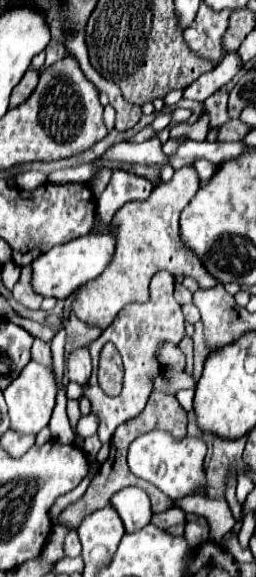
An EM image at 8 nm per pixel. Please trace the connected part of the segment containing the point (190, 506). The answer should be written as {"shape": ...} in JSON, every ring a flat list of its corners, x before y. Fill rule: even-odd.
{"shape":[[187,496,183,500,175,500,175,506,185,510,185,512,193,512,193,514,203,516,211,526,211,542,217,542,217,544,221,544,223,536,236,523,227,502,223,498,211,500,207,496]]}

